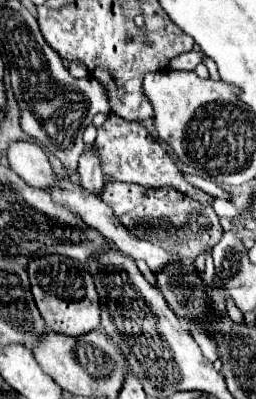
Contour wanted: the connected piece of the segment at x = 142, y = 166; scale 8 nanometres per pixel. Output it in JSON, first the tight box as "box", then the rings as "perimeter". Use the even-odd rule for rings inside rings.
{"box":[95,113,211,205],"perimeter":[[[111,113],[109,119],[97,127],[97,139],[95,139],[95,147],[103,159],[103,171],[107,177],[117,179],[117,181],[127,181],[127,183],[137,183],[137,185],[145,185],[145,187],[163,187],[163,185],[171,185],[177,191],[209,205],[211,203],[211,195],[207,195],[205,191],[185,183],[181,179],[181,171],[177,169],[177,165],[169,159],[167,151],[163,149],[163,145],[153,139],[145,127],[141,127],[139,123],[129,123],[125,119],[121,119],[119,115]]]}

